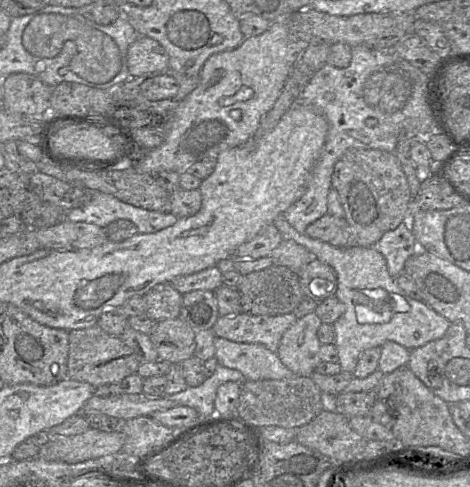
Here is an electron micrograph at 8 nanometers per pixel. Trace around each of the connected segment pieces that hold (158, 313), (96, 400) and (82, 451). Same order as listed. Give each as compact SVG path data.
M170 283L154 286L144 295L144 300L145 314L155 322L180 317L182 294Z
M144 393L122 394L117 398L92 396L85 404L84 410L95 410L114 417L120 421L140 416L150 416L157 411L173 408L175 403L166 395L149 397Z
M94 428L73 436L54 436L40 446L38 457L46 460L78 463L121 452L125 435L120 430L105 432Z

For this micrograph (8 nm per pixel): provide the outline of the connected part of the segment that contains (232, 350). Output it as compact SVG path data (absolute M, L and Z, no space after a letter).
M215 337L215 355L219 365L238 370L245 380L281 380L296 376L272 352L261 344L238 343Z

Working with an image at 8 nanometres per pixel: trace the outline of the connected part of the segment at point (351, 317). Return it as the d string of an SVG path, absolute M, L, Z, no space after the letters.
M279 214L273 224L283 240L293 240L305 247L312 258L330 265L337 275L335 296L345 304L345 312L332 325L335 331L334 345L338 352L338 363L342 371L353 373L360 355L367 349L381 347L387 341L394 341L412 350L441 338L451 322L422 300L409 297L395 282L387 269L386 260L373 247L336 247L312 239L296 231Z

